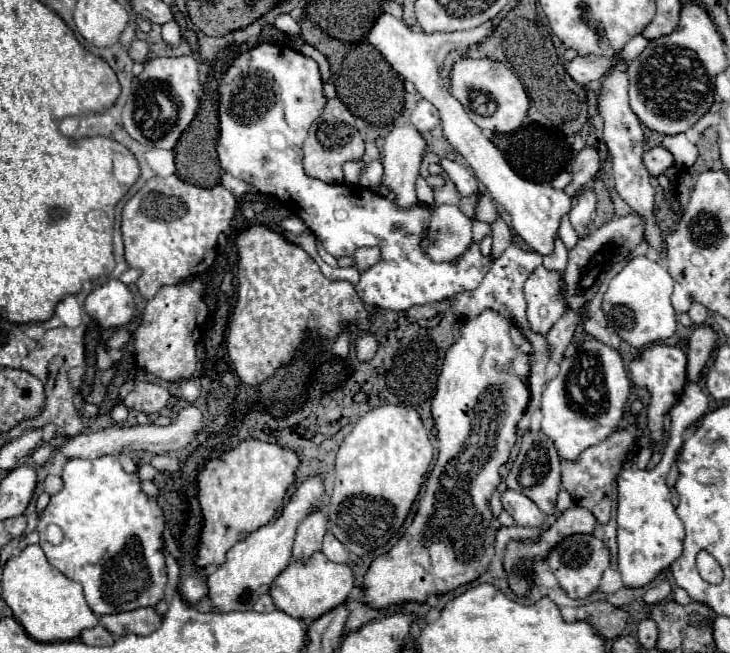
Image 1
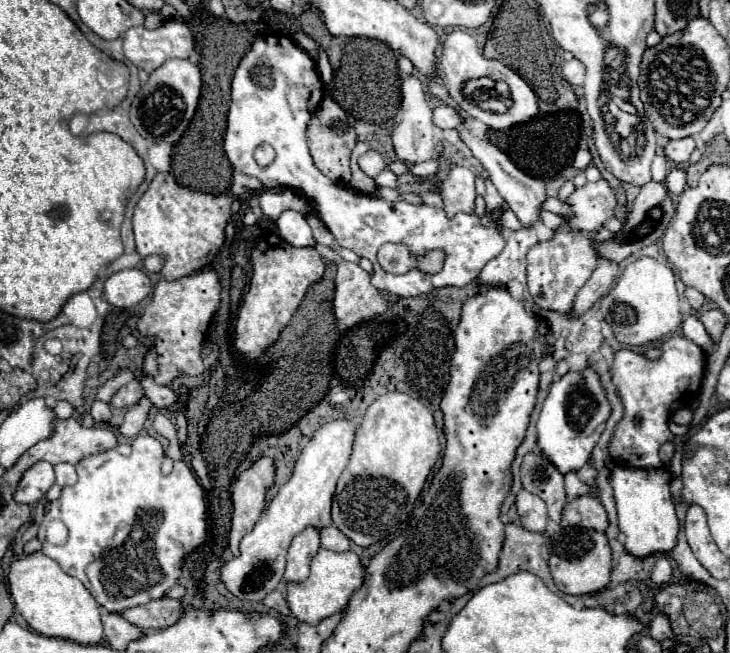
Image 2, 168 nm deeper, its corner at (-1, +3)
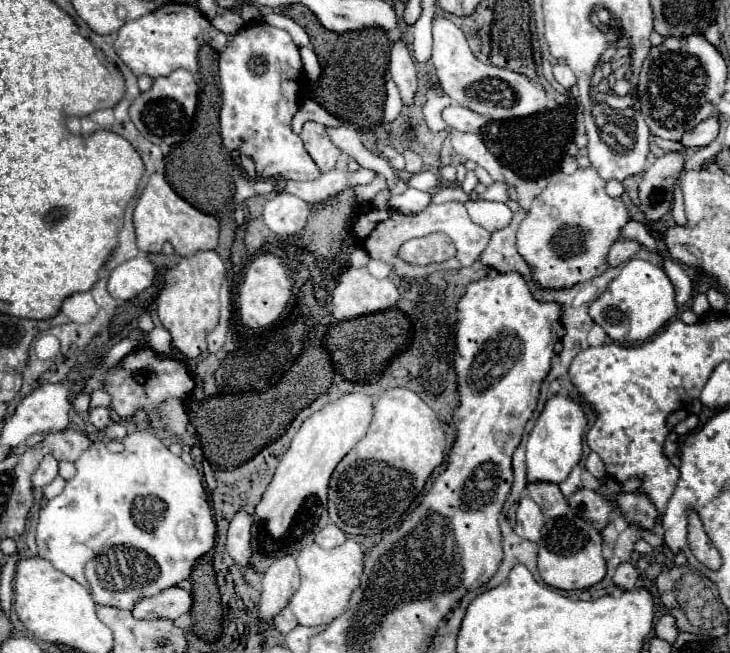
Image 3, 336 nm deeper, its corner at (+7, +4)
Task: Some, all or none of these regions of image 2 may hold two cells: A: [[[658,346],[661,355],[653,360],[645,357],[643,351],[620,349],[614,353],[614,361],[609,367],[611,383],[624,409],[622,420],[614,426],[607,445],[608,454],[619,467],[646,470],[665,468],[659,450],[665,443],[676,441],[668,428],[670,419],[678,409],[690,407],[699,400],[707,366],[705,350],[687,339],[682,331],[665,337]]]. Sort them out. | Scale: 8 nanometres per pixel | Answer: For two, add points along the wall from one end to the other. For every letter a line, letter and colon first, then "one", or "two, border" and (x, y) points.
A: one

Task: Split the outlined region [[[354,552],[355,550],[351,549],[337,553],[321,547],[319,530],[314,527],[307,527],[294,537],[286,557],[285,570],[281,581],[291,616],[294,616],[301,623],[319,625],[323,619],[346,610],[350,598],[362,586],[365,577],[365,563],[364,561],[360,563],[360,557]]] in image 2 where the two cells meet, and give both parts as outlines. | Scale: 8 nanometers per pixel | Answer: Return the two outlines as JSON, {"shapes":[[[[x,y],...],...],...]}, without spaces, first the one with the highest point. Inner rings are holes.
{"shapes":[[[[307,527],[298,533],[289,548],[285,570],[282,577],[282,587],[289,583],[300,583],[309,575],[312,558],[321,549],[319,530]]],[[[324,547],[316,552],[306,580],[284,587],[291,616],[301,623],[319,625],[323,619],[346,610],[350,598],[362,586],[365,577],[365,563],[360,563],[360,557],[354,552],[351,549],[337,553]]]]}

